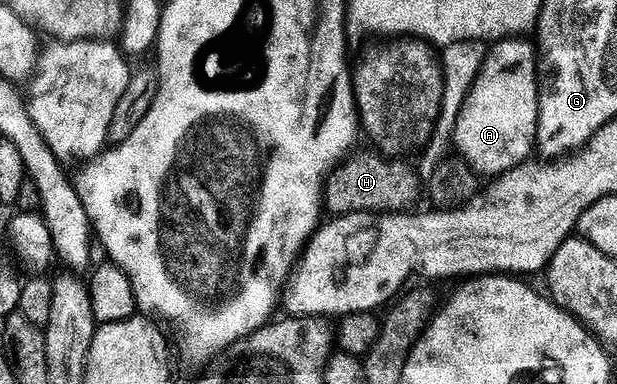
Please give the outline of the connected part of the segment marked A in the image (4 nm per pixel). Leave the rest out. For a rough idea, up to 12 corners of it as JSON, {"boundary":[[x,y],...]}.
{"boundary":[[528,38],[495,41],[456,144],[503,174],[540,131],[540,64]]}

